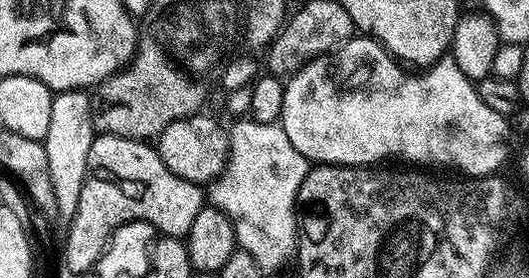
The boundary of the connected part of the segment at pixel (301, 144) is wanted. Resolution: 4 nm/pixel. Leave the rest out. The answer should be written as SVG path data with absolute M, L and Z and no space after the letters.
M355 35L344 42L334 52L311 59L300 67L298 72L292 73L285 85L285 103L281 124L285 135L289 135L289 143L307 157L308 162L320 165L349 165L352 167L371 167L374 161L383 161L386 157L400 157L403 161L416 161L416 166L444 165L447 169L456 169L456 174L466 175L468 178L490 177L500 172L499 168L507 161L507 136L512 136L512 129L508 125L508 118L501 116L493 107L485 107L479 98L476 82L471 81L461 73L457 63L451 55L444 55L433 65L428 65L422 71L408 71L396 58L392 57L374 37L370 35Z

